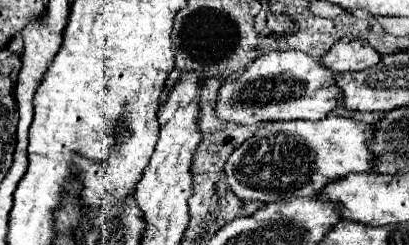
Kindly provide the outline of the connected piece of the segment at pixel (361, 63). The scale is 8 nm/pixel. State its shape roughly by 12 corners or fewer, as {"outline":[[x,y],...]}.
{"outline":[[341,37],[321,59],[331,71],[363,71],[381,55],[367,41]]}

